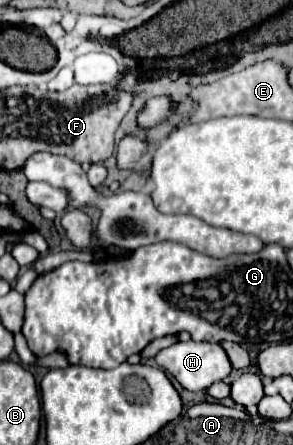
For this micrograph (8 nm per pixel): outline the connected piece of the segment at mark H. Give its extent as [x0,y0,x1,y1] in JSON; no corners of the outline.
[154,340,232,392]

